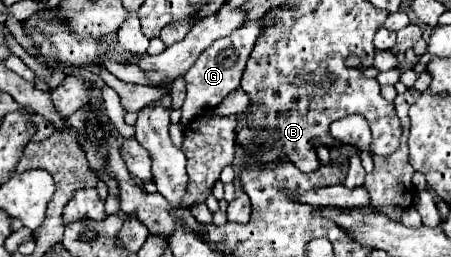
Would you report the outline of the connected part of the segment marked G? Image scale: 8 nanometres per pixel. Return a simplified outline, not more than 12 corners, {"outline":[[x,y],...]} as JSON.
{"outline":[[266,22],[216,40],[184,74],[182,124],[240,86]]}

